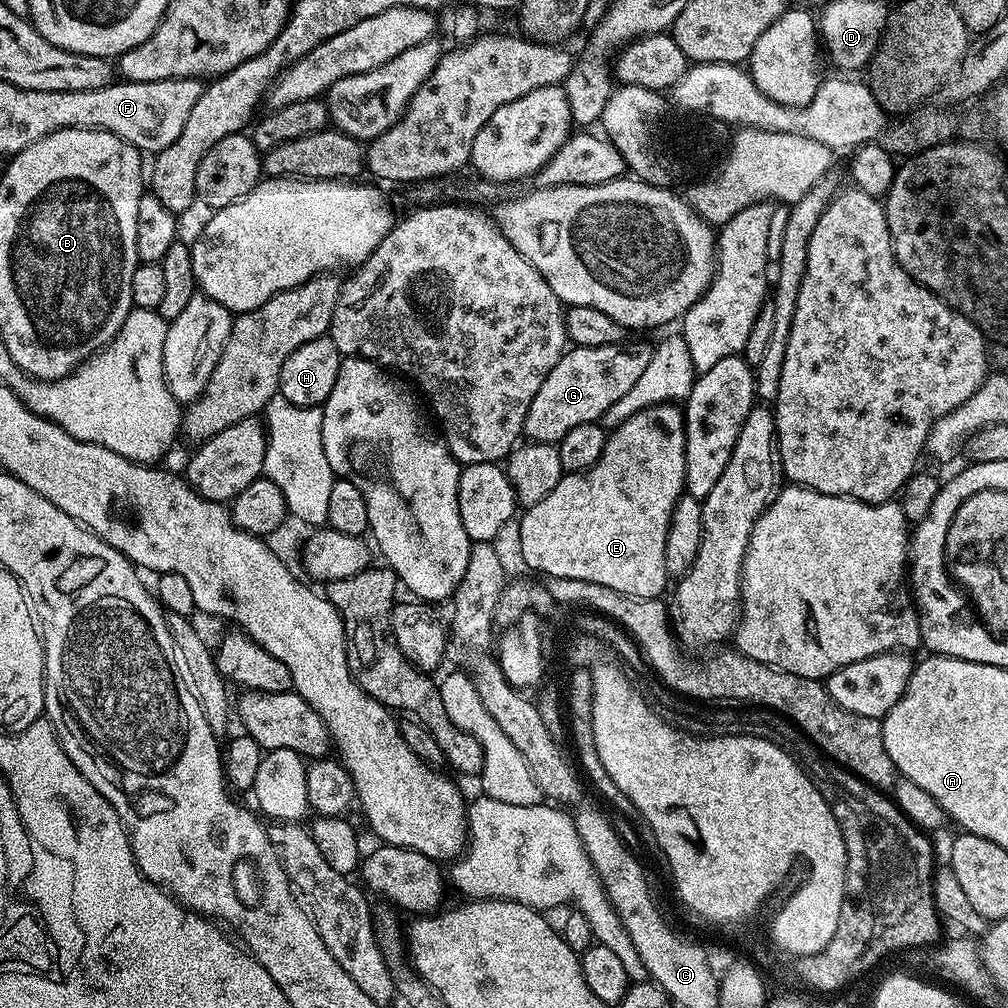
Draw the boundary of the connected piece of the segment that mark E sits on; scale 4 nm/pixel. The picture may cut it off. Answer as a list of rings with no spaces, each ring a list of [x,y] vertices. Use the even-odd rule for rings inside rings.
[[[675,403],[671,404],[655,404],[650,406],[646,410],[642,410],[638,414],[634,414],[630,418],[626,418],[626,422],[615,425],[607,433],[604,441],[604,449],[602,454],[598,458],[598,462],[594,462],[594,466],[590,466],[585,472],[569,472],[563,476],[558,482],[558,486],[554,486],[554,490],[550,490],[550,494],[546,494],[546,498],[542,498],[542,502],[534,502],[534,506],[523,509],[522,515],[519,517],[520,520],[520,556],[524,559],[524,564],[528,568],[533,568],[536,572],[541,572],[544,576],[553,576],[557,582],[563,582],[565,580],[581,580],[587,584],[597,584],[603,588],[609,588],[610,590],[618,590],[618,594],[626,594],[627,596],[633,596],[634,598],[642,598],[643,600],[654,600],[663,597],[665,594],[664,587],[670,584],[670,577],[666,570],[666,530],[669,529],[670,514],[674,510],[674,506],[677,501],[680,500],[682,493],[685,491],[684,486],[684,471],[686,470],[686,454],[684,453],[684,414],[683,411]]]

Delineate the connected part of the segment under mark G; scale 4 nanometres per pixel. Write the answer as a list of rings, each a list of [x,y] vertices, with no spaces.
[[[621,342],[610,346],[569,347],[560,361],[546,374],[546,382],[538,386],[538,394],[530,402],[523,435],[537,444],[556,444],[574,426],[597,423],[618,398],[623,398],[638,382],[642,370],[650,362],[651,347]]]

